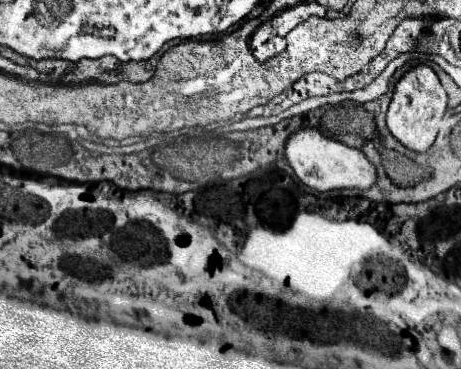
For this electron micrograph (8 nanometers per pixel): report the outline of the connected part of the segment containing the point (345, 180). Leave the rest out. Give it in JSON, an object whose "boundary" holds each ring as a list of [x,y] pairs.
{"boundary":[[[300,129],[286,143],[286,159],[292,165],[298,179],[316,191],[338,191],[338,189],[372,189],[378,185],[378,171],[368,157],[354,147],[332,141],[316,129]]]}

